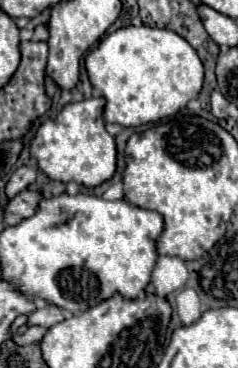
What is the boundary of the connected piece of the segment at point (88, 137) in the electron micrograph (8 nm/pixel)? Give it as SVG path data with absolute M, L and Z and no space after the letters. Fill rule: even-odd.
M102 96L84 98L66 104L56 118L46 118L34 138L30 140L30 156L36 158L38 168L52 180L78 182L94 188L116 172L116 142L106 132L102 120Z

